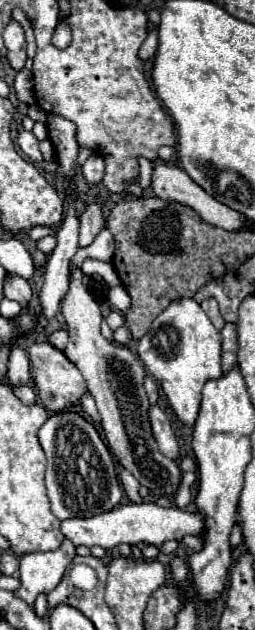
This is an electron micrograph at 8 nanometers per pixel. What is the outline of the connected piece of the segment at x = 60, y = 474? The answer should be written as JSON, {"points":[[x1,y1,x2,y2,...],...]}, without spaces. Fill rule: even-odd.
{"points":[[72,411,56,413,42,425,38,437,48,459,46,493,50,509,60,521,70,517,94,517,120,503,122,487,116,479,112,457,90,421]]}

